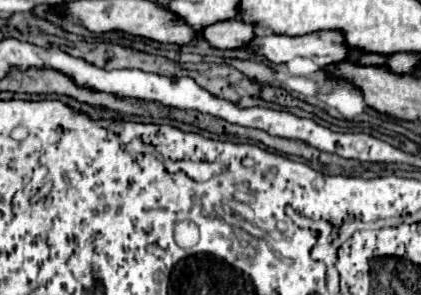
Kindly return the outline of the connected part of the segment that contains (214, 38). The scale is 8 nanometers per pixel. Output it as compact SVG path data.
M231 18L223 22L215 22L211 26L205 26L199 32L199 38L209 42L213 48L241 48L251 40L253 34L253 24L243 20L243 18Z

